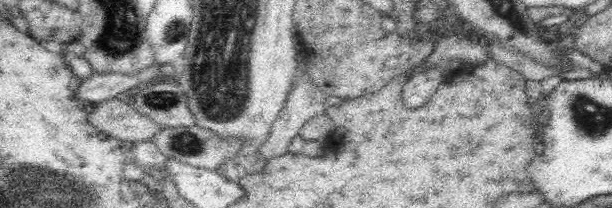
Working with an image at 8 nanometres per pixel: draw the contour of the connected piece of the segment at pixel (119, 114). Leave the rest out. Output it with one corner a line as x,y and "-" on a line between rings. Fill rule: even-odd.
114,98
93,103
87,121
99,132
131,142
150,141
151,136
162,128
153,119
139,114
130,104

